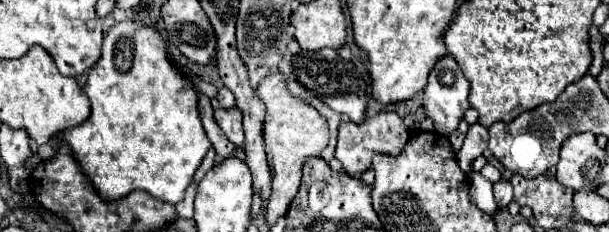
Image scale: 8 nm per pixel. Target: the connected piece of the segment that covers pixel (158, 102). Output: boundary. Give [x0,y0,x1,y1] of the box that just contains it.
[38,22,212,204]

